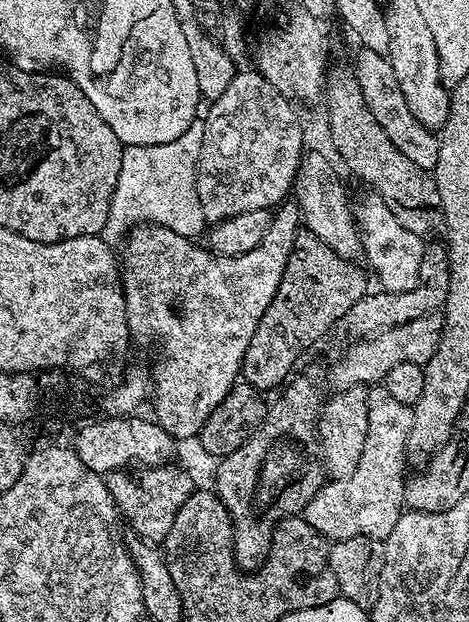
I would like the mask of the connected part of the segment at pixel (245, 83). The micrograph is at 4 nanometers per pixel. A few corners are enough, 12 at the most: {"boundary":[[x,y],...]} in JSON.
{"boundary":[[237,69],[202,118],[205,223],[289,197],[297,107]]}

